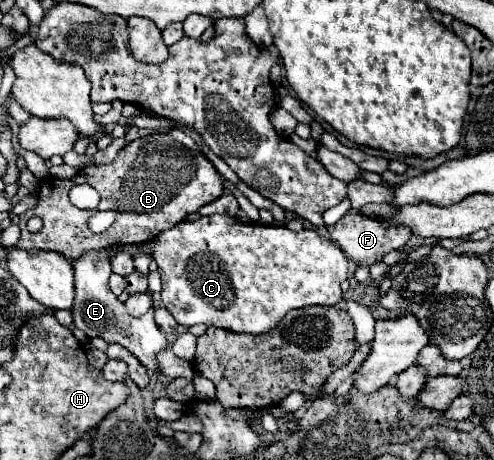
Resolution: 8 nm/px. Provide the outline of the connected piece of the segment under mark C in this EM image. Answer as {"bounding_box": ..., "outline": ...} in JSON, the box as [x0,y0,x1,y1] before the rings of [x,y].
{"bounding_box":[153,214,347,332],"outline":[[[227,214],[203,216],[197,222],[181,222],[153,240],[153,258],[163,280],[161,300],[177,324],[205,324],[231,332],[269,332],[281,316],[293,308],[335,306],[343,300],[341,282],[347,280],[347,258],[337,244],[315,230],[291,232],[287,226],[243,224]]]}

